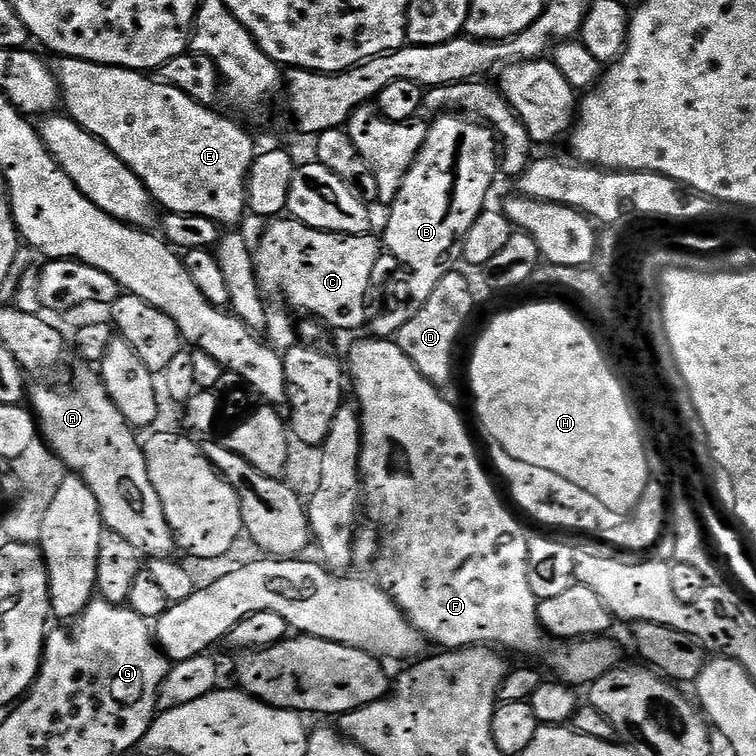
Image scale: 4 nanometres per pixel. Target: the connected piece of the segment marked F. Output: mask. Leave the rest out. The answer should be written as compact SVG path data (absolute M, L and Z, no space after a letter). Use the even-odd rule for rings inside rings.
M367 338L360 340L352 348L352 364L356 367L356 396L360 409L360 426L364 429L364 444L360 448L360 475L362 492L366 497L366 512L380 522L386 531L392 532L392 540L384 554L375 561L374 569L380 577L378 583L391 596L392 601L404 611L414 627L423 633L425 639L432 640L444 650L454 648L474 648L477 646L495 646L505 653L517 652L520 656L536 656L544 648L546 633L540 624L538 601L534 590L530 590L528 573L528 537L529 533L512 517L513 509L500 501L494 485L488 481L484 468L480 465L480 456L472 445L472 436L460 417L460 412L444 397L445 393L430 383L426 377L402 354L392 338Z

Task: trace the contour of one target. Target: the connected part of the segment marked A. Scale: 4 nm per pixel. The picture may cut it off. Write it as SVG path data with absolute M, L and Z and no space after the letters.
M82 373L77 378L72 392L59 392L56 388L36 388L32 392L31 389L30 408L36 417L38 432L44 443L64 463L69 473L80 476L94 492L98 506L101 508L105 529L122 534L122 538L133 544L134 550L138 550L141 557L171 557L177 551L178 545L176 537L170 530L170 522L166 522L158 490L154 490L154 482L150 482L141 437L136 437L139 435L128 425L126 418L122 418L118 406L114 406L99 375Z

